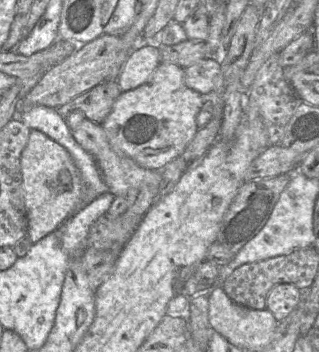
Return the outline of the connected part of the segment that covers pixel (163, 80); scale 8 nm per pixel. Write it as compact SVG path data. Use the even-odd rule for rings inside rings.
M160 63L146 83L134 90L122 92L116 99L101 125L112 147L118 153L131 158L144 168L160 171L171 161L183 155L199 130L197 115L205 102L203 95L187 87L183 71L183 68L175 64Z

